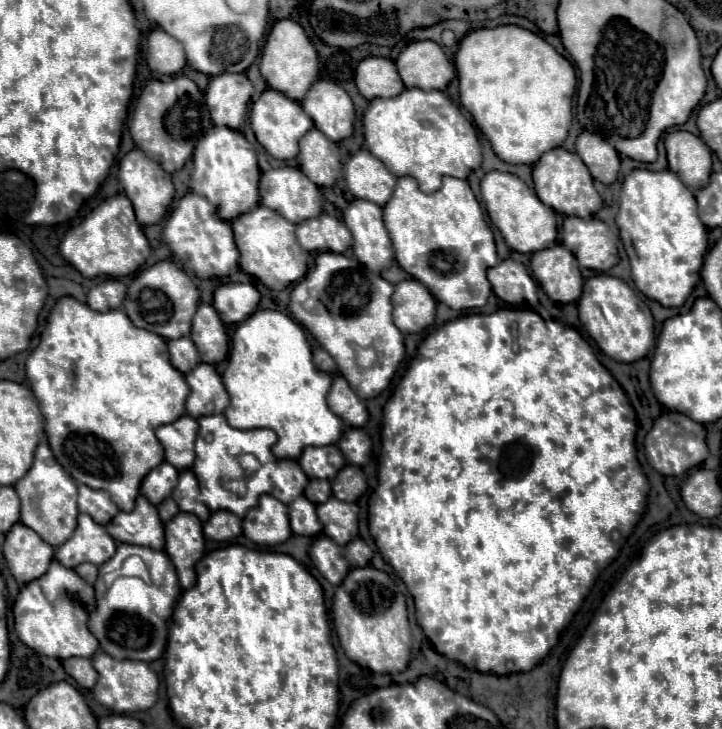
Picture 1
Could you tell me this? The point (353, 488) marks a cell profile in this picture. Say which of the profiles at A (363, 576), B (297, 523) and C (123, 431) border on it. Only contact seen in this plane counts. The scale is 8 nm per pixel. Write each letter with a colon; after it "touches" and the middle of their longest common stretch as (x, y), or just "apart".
A: apart
B: apart
C: apart

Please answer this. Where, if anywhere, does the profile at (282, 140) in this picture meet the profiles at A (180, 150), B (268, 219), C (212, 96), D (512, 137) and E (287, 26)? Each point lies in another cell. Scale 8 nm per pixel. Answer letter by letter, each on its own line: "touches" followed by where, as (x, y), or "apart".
A: apart
B: apart
C: touches (248, 110)
D: apart
E: touches (282, 94)

